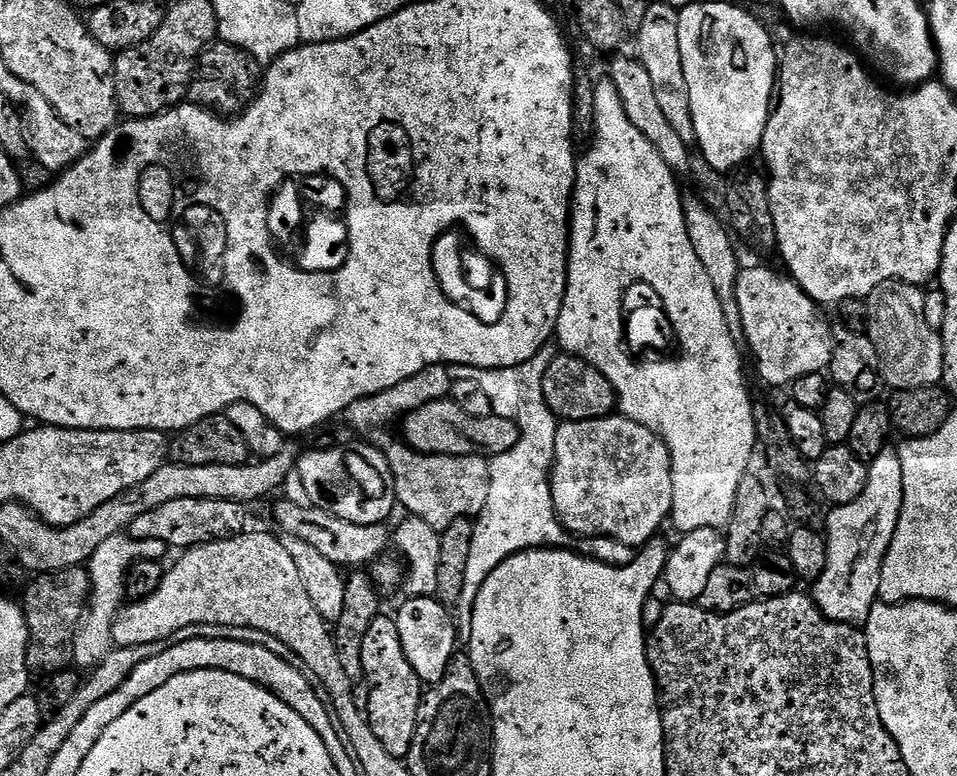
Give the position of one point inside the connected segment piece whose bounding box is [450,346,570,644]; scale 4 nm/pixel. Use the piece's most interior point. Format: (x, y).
(519, 515)

